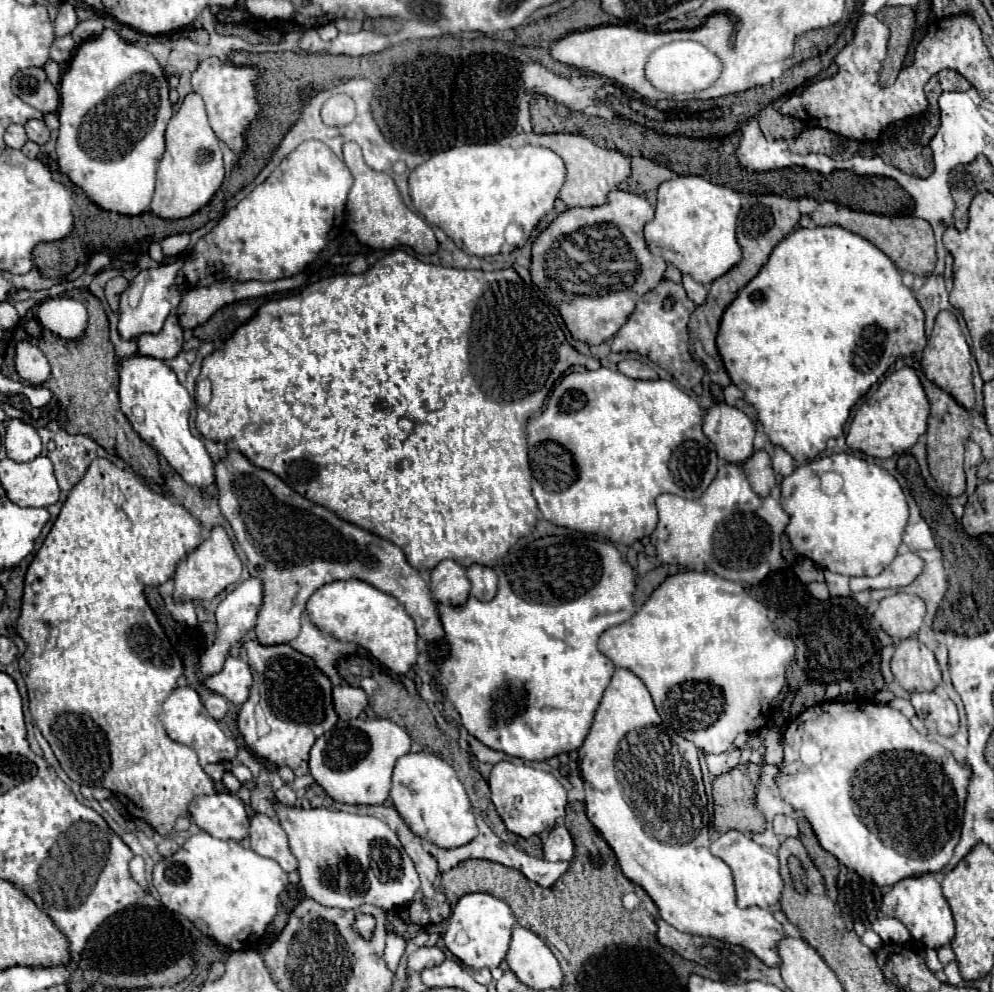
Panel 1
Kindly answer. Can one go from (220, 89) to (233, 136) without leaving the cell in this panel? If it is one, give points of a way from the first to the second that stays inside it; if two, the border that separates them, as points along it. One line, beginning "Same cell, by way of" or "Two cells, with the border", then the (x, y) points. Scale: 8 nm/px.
Same cell, by way of (228, 113)

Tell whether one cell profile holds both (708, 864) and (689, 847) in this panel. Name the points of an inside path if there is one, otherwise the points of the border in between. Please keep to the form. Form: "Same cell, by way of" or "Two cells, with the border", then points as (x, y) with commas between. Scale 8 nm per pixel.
Same cell, by way of (707, 861), (696, 859)

